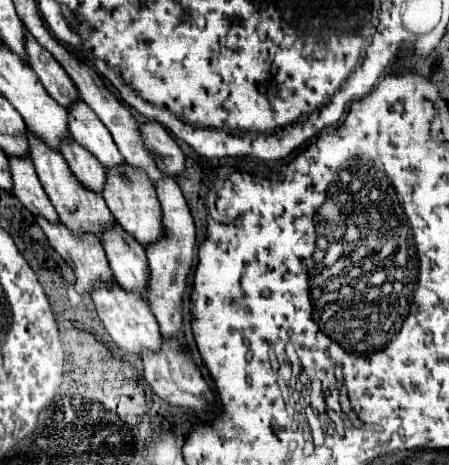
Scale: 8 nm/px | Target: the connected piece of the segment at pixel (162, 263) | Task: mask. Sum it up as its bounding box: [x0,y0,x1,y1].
[147,177,195,341]

